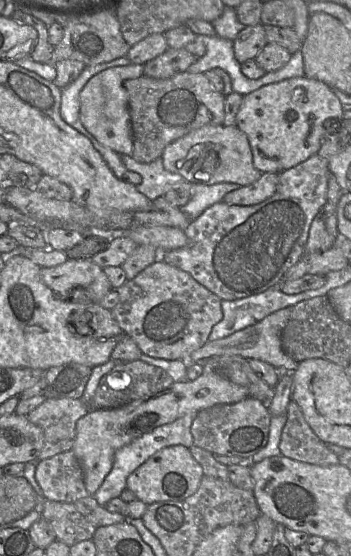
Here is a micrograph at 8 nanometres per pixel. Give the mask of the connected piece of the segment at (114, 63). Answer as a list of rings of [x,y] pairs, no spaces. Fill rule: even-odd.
[[[124,56],[118,59],[114,59],[110,62],[85,66],[79,77],[67,87],[62,89],[60,107],[62,119],[81,134],[89,134],[92,137],[92,134],[87,131],[87,129],[80,121],[79,94],[81,90],[86,85],[86,83],[97,73],[111,67],[124,66],[129,64],[132,64],[132,62],[126,56]]]

